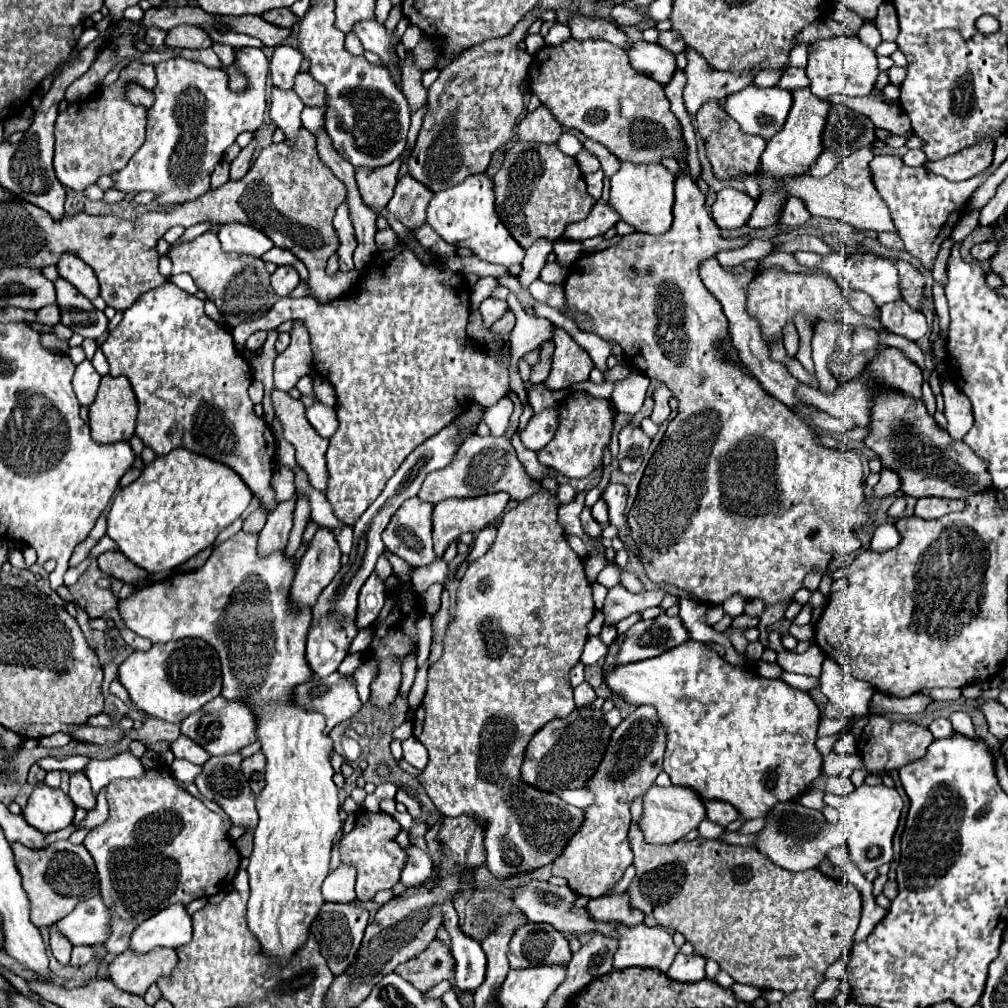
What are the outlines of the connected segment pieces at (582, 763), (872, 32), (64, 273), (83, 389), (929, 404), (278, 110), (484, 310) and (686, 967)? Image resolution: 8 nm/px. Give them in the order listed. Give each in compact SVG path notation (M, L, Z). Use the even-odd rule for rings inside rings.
M591 706L575 708L569 716L547 722L527 744L525 760L521 766L521 780L551 794L557 794L565 786L585 788L587 780L595 774L599 760L603 760L603 752L611 740L611 732L613 730L603 720L603 712Z
M865 22L863 26L861 26L861 30L859 30L859 34L857 34L861 40L863 40L863 44L867 44L873 52L875 52L875 48L883 42L881 40L881 34L879 34L879 30L877 28L873 28L873 24L869 24L869 22Z
M65 254L59 264L57 264L59 276L69 280L83 296L87 296L89 300L95 300L99 296L99 282L97 276L91 268L87 268L87 264L83 264L83 260L75 260L73 254Z
M83 360L73 374L73 390L77 394L77 400L81 406L89 406L95 396L97 396L97 388L99 388L101 376L95 372L93 364L89 360Z
M924 381L922 384L922 398L925 401L928 413L933 416L937 410L937 407L936 407L935 396L929 385L929 382Z
M273 88L273 94L271 94L271 120L277 124L277 128L283 130L285 134L285 140L295 146L297 142L297 134L299 134L299 128L301 128L301 110L303 110L303 102L301 98L289 90L279 90L279 88Z
M487 298L487 300L483 300L483 304L479 306L479 310L481 310L481 316L483 316L485 326L489 328L495 320L499 320L499 318L505 314L505 310L507 310L507 302L505 302L505 300Z
M677 954L671 968L667 970L667 976L677 982L699 982L705 978L705 958L691 954Z

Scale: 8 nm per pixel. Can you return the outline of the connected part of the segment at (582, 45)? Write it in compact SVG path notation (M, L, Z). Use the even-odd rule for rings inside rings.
M573 40L559 46L543 46L535 52L533 62L529 66L529 90L533 96L541 100L545 108L551 110L555 120L565 128L575 128L583 132L589 140L603 144L611 154L619 160L631 160L635 164L647 162L661 162L663 156L675 158L677 154L685 152L685 144L681 142L681 126L675 120L673 112L669 110L663 86L651 80L645 74L639 74L627 58L627 52L605 42L605 40ZM629 98L631 102L623 108L623 100Z

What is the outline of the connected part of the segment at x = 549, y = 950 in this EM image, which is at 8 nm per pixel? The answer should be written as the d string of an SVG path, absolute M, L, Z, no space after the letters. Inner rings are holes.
M525 924L517 930L509 946L511 968L531 968L543 964L565 966L569 960L569 942L551 924Z

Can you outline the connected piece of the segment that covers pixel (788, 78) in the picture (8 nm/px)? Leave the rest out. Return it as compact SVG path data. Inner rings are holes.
M787 66L777 82L777 88L785 88L789 92L797 90L797 88L805 88L809 86L807 84L807 74L805 74L805 68L791 68Z

